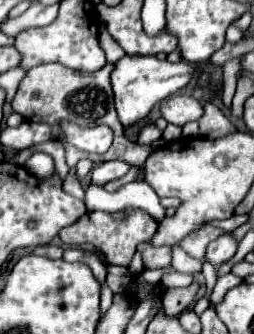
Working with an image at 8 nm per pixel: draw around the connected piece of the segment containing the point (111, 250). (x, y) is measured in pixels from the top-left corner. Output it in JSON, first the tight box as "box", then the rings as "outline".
{"box":[58,210,158,266],"outline":[[[128,210],[128,216],[124,218],[124,222],[112,220],[112,216],[108,212],[86,212],[72,226],[62,228],[58,236],[68,246],[92,244],[96,250],[104,252],[108,264],[128,266],[128,262],[132,260],[132,256],[136,252],[136,246],[142,244],[142,242],[148,242],[154,236],[156,228],[158,228],[158,222],[154,218],[150,218],[146,212],[142,212],[142,210]]]}

